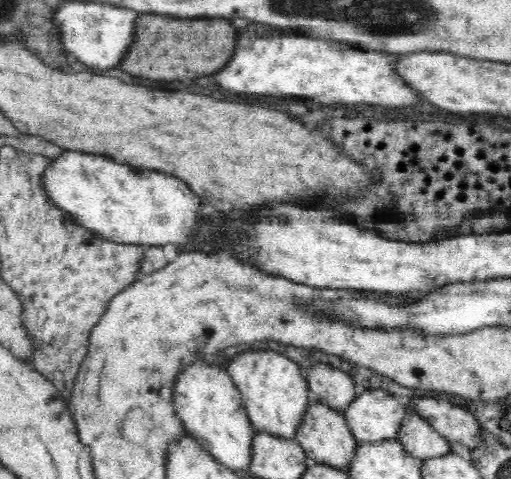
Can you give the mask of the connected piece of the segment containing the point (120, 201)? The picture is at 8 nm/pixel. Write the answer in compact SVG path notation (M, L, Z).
M66 150L63 151L63 154L60 157L53 159L52 163L50 163L50 167L44 171L44 179L42 179L42 182L44 182L44 190L46 190L46 194L48 194L48 198L50 198L52 204L76 216L76 223L82 227L91 229L97 236L99 236L101 241L112 241L118 244L136 244L143 248L148 246L163 246L168 245L168 243L183 246L192 241L194 231L196 231L196 227L198 227L198 211L200 211L200 207L202 207L200 199L198 199L198 197L196 197L196 195L194 195L194 193L192 193L180 179L170 177L170 175L166 175L166 173L146 171L146 169L130 169L130 166L126 167L126 165L106 156Z

